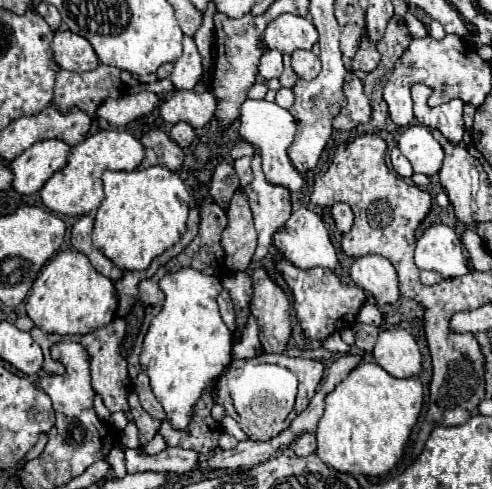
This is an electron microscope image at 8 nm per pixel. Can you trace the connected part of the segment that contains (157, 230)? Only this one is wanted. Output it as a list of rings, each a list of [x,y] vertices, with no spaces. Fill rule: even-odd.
[[[164,166],[132,172],[106,170],[102,182],[106,196],[96,212],[92,244],[122,270],[148,268],[150,262],[170,248],[186,230],[190,194],[184,182]]]

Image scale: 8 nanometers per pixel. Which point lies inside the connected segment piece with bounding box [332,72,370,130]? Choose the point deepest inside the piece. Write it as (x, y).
(357, 110)

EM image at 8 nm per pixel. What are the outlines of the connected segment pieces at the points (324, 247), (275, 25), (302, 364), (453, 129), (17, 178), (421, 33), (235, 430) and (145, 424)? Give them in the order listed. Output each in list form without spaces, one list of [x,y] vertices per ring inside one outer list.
[[[298,208],[296,212],[292,212],[292,216],[284,224],[284,228],[278,234],[274,234],[274,240],[276,240],[278,252],[298,268],[316,268],[316,266],[334,268],[338,264],[336,250],[328,238],[322,218],[308,208]]]
[[[282,14],[272,20],[264,34],[260,36],[260,46],[264,50],[278,50],[282,54],[292,54],[294,50],[310,50],[318,40],[318,32],[310,18]]]
[[[260,354],[258,362],[270,362],[270,364],[284,364],[286,368],[292,368],[300,380],[300,392],[296,398],[296,412],[304,410],[310,398],[316,392],[316,386],[320,384],[324,376],[324,364],[320,360],[306,360],[306,358],[294,358],[286,354]]]
[[[424,84],[412,86],[412,100],[414,100],[414,116],[420,124],[428,126],[430,130],[440,130],[444,138],[452,144],[462,142],[464,134],[464,120],[462,120],[462,100],[450,100],[438,108],[428,108],[426,100],[430,96],[430,88]]]
[[[44,140],[44,142],[36,142],[32,144],[28,150],[24,150],[20,156],[16,156],[12,162],[10,162],[10,170],[14,174],[12,178],[12,190],[18,192],[18,194],[36,194],[44,184],[46,180],[66,164],[66,158],[68,158],[68,152],[70,152],[70,146],[60,142],[60,140]]]
[[[408,10],[408,14],[406,14],[406,26],[408,26],[408,30],[410,30],[410,34],[414,36],[414,38],[424,38],[424,36],[428,36],[428,28]]]
[[[224,416],[224,418],[222,418],[222,422],[220,422],[220,426],[222,426],[222,430],[224,430],[224,432],[232,434],[236,440],[244,440],[244,438],[246,438],[246,434],[240,430],[238,422],[236,422],[236,420],[232,420],[230,416]]]
[[[136,392],[128,394],[128,402],[130,402],[130,410],[132,410],[132,416],[134,416],[134,422],[136,422],[138,430],[140,430],[140,444],[146,446],[148,440],[158,432],[160,420],[154,420],[148,412],[144,412],[144,408],[138,402]]]

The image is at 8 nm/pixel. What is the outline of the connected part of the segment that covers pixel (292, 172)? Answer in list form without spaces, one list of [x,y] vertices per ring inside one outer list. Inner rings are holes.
[[[246,100],[242,104],[240,110],[240,136],[250,142],[262,156],[262,170],[264,176],[270,184],[276,186],[284,186],[290,192],[296,192],[304,186],[302,176],[298,174],[298,170],[292,166],[290,158],[286,156],[288,146],[292,144],[296,132],[296,122],[292,118],[292,114],[284,108],[280,108],[276,102],[266,102],[266,100]]]

